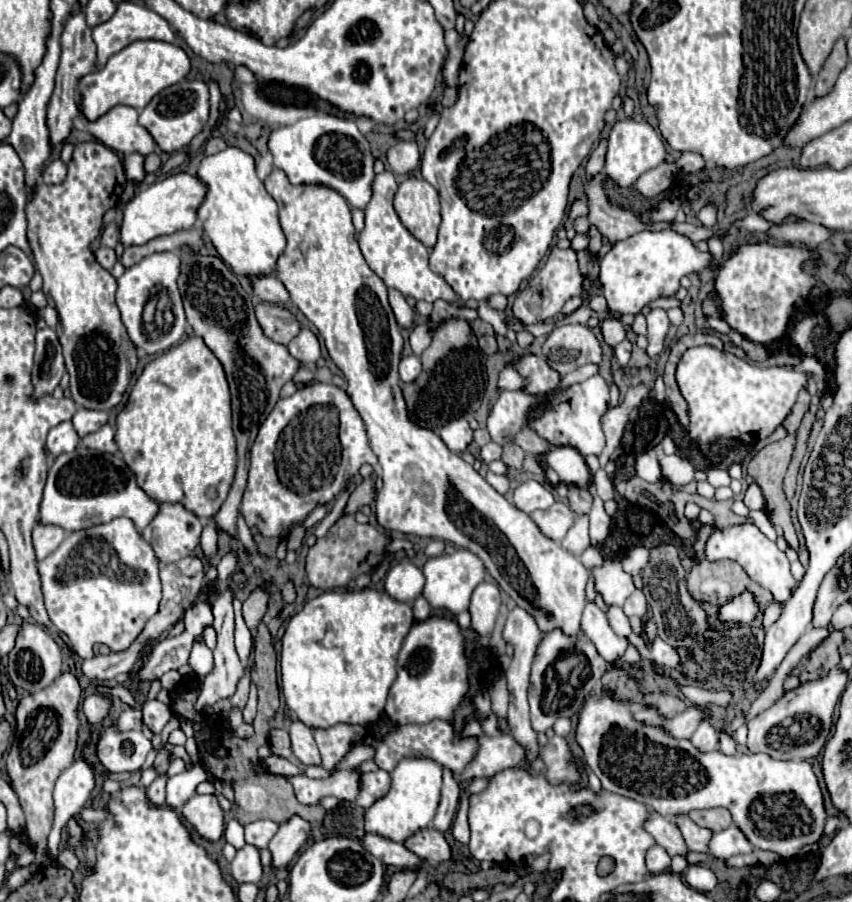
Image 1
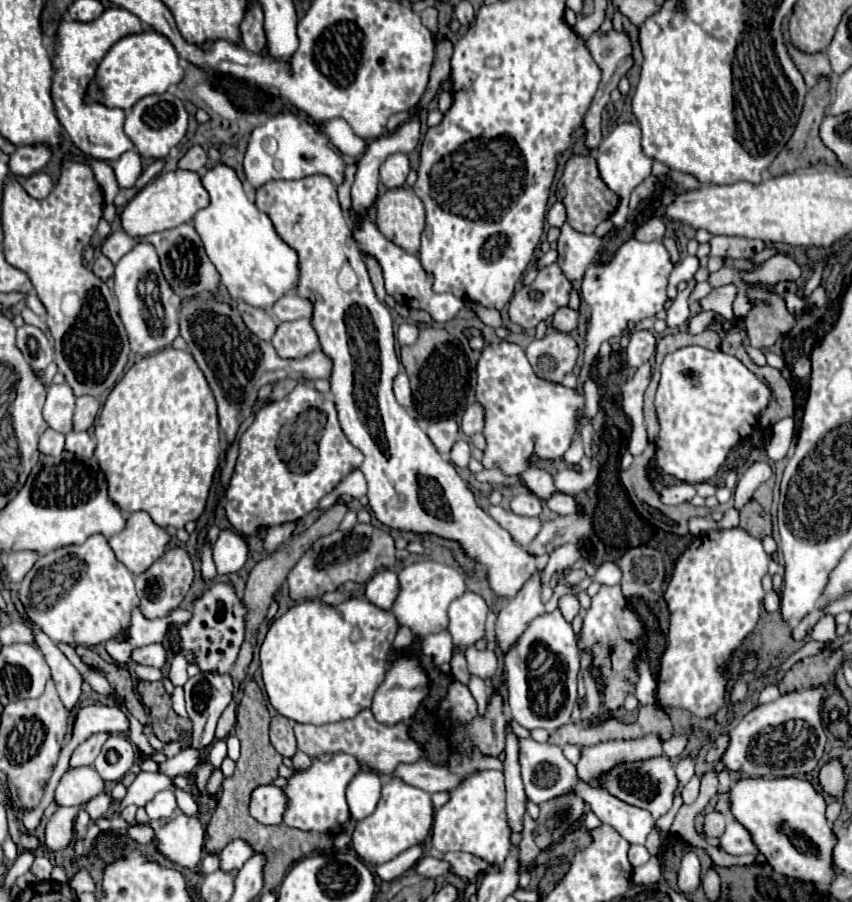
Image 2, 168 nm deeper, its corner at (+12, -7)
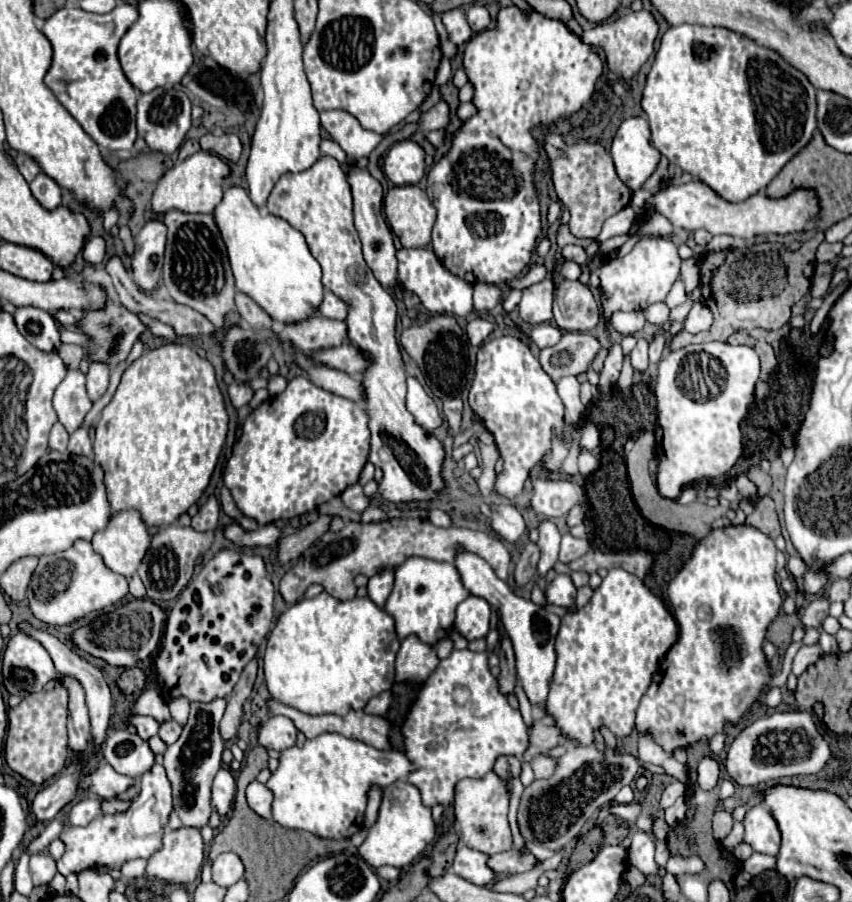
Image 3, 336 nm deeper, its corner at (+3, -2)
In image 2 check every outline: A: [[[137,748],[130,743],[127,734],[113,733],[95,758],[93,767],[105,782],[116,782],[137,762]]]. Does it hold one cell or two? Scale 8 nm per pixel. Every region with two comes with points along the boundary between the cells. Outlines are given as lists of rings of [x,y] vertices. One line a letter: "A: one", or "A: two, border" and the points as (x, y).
A: one

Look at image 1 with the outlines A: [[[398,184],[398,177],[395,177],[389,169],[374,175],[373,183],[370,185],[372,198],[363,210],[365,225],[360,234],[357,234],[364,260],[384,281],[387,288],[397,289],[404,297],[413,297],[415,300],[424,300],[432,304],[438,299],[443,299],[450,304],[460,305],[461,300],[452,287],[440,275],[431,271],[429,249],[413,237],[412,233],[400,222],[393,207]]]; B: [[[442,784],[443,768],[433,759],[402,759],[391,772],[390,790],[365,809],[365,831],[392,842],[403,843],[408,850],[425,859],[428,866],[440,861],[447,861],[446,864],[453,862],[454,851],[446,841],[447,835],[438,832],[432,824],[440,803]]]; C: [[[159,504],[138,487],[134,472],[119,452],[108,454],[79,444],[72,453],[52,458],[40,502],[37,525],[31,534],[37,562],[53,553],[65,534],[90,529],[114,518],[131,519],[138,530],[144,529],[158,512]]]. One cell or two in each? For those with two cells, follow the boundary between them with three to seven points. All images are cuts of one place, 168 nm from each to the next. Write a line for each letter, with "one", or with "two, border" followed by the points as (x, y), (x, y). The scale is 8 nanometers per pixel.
A: one
B: two, border (431, 824), (426, 828), (418, 830), (404, 843)
C: two, border (37, 524), (53, 524), (59, 526), (65, 533)

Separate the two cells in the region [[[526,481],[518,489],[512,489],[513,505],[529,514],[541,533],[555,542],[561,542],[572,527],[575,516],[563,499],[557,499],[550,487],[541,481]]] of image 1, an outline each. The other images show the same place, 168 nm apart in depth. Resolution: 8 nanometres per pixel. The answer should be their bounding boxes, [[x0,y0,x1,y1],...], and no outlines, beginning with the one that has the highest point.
[[511,481,557,514],[529,499,575,542]]

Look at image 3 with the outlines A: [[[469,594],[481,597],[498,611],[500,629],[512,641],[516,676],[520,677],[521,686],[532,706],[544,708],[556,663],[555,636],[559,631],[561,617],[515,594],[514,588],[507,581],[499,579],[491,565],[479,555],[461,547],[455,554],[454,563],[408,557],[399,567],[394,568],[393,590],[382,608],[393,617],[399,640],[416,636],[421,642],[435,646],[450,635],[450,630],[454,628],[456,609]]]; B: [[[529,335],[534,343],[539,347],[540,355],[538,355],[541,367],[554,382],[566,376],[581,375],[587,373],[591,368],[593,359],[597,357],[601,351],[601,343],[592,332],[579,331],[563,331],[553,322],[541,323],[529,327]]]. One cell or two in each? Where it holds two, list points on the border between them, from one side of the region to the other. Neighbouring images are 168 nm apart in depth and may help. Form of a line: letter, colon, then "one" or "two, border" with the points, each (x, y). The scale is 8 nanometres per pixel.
A: two, border (454, 563), (462, 585), (470, 593)
B: two, border (563, 331), (555, 344), (540, 350)

